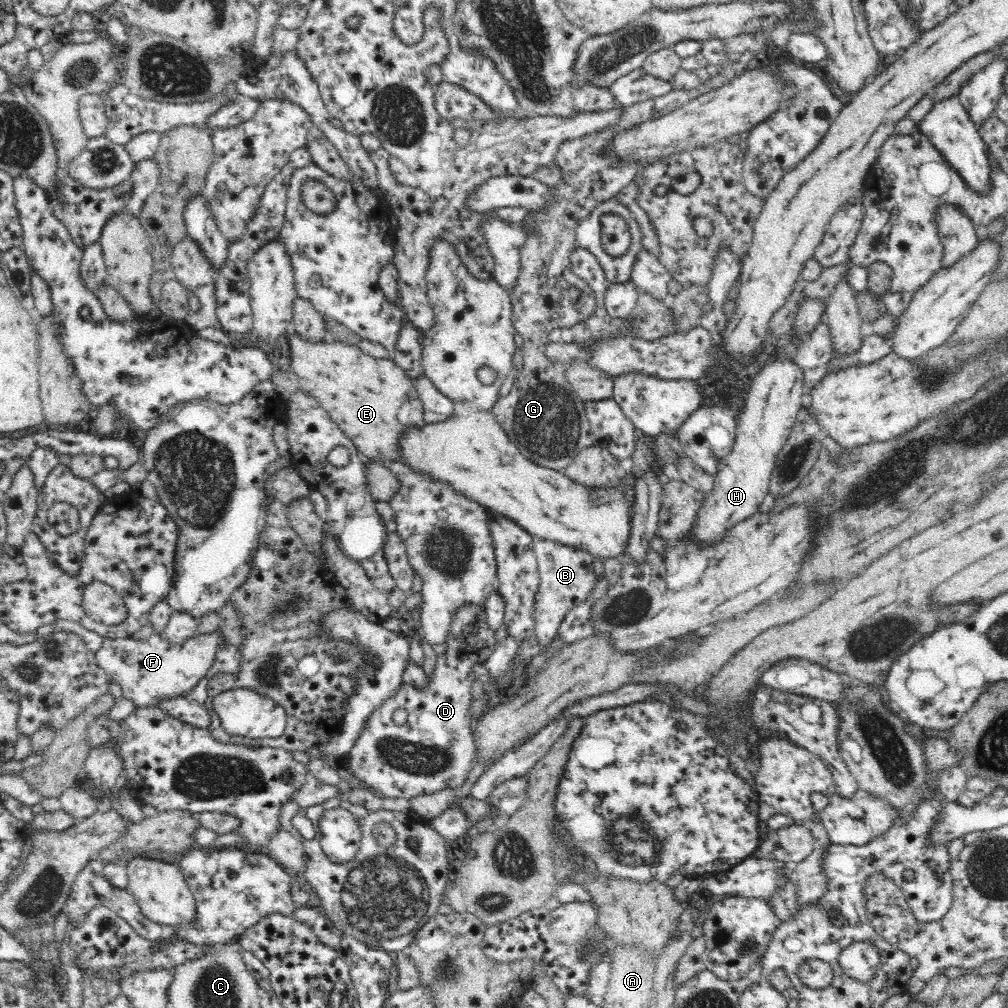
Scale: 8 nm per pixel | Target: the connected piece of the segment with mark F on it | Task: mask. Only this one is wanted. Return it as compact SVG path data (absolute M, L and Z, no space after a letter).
M217 630L194 634L180 646L170 644L162 634L156 633L146 641L108 634L95 652L95 659L97 665L120 685L124 699L132 700L142 708L158 707L162 701L185 697L202 679L207 678L216 653L224 643L223 634Z

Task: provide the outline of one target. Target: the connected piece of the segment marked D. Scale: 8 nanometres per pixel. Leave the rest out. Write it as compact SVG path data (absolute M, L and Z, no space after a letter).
M471 602L462 604L450 620L448 636L443 643L444 653L437 654L433 672L426 675L426 684L400 684L400 688L390 698L386 698L368 718L354 747L347 754L349 760L342 767L348 768L346 770L366 787L383 795L387 804L405 806L412 798L463 786L466 776L477 762L477 749L473 738L474 720L471 713L472 683L469 681L469 674L474 671L476 664L482 665L482 662L486 662L495 647L500 645L495 632L496 630L488 626L484 605Z

